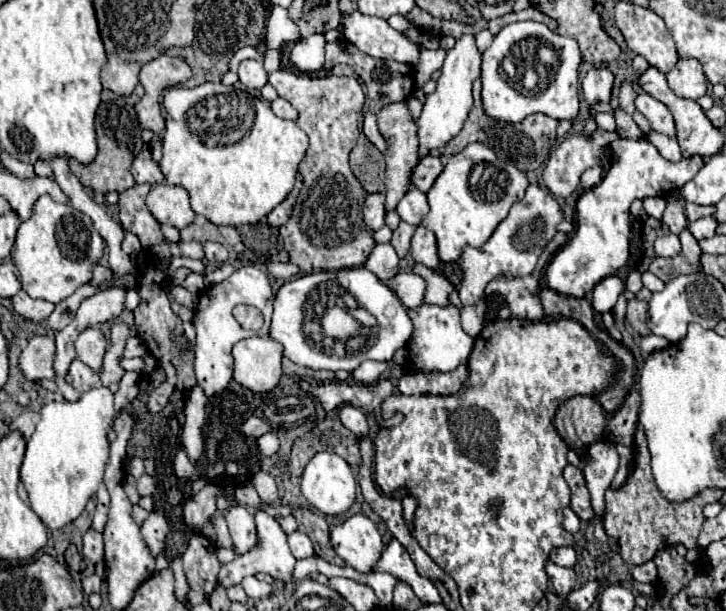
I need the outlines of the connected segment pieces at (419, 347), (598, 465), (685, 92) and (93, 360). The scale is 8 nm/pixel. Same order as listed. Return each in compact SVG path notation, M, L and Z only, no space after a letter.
M419 305L417 309L407 309L413 321L413 335L407 343L409 361L419 371L453 371L469 361L475 339L461 329L457 307L439 305Z
M595 441L587 451L587 463L583 467L589 491L591 491L591 505L595 515L605 521L605 491L609 489L619 465L619 455L611 441Z
M679 59L667 73L667 83L677 97L697 101L707 93L707 77L697 59Z
M87 327L85 331L79 333L79 337L75 341L77 359L87 363L95 373L99 373L99 369L101 369L105 349L107 349L107 339L105 339L103 331L97 327Z

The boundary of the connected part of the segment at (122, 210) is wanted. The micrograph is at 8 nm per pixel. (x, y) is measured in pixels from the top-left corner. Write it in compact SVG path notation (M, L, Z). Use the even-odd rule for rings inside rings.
M133 185L119 195L119 217L125 231L131 231L139 237L143 247L155 247L163 241L163 233L159 229L157 219L149 213L145 205L145 197L151 185Z

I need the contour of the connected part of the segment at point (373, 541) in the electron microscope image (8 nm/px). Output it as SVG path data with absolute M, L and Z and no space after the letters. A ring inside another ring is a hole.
M361 513L331 527L331 545L359 573L369 573L383 553L383 541L375 523Z

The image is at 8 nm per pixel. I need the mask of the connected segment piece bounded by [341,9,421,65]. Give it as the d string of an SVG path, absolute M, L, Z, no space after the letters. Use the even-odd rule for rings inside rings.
M353 9L349 15L341 15L341 33L347 41L371 57L395 59L409 65L417 65L419 61L421 45L391 29L381 17L363 15Z

